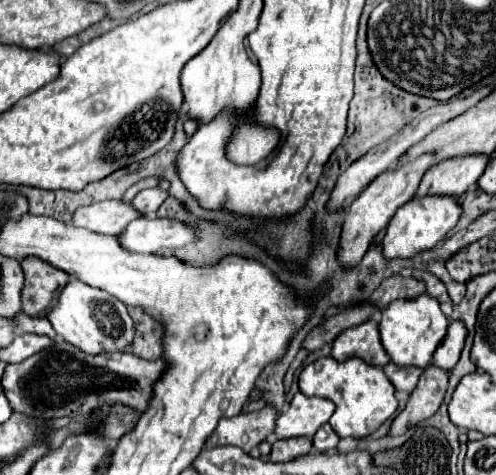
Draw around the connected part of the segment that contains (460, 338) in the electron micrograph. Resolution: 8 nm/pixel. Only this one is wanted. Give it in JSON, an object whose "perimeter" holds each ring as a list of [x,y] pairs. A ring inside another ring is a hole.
{"perimeter":[[[456,320],[448,326],[448,334],[446,338],[442,340],[442,344],[436,348],[434,352],[434,364],[444,368],[444,370],[450,370],[454,368],[454,364],[458,362],[460,358],[460,352],[464,348],[464,342],[466,342],[466,336],[468,336],[468,330],[464,328],[464,322]]]}

